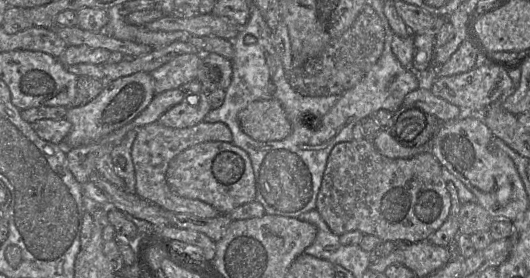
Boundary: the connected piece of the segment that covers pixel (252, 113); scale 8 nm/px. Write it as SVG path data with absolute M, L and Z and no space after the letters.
M275 99L250 102L238 113L238 121L248 136L260 142L283 140L292 132L282 105Z

